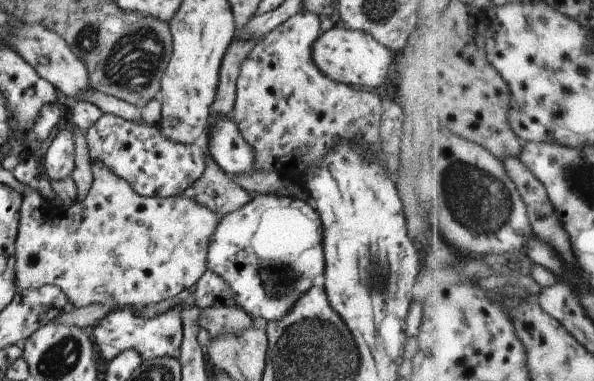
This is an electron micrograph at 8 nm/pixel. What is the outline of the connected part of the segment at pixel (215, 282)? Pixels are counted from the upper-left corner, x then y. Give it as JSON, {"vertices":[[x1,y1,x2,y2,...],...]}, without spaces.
{"vertices":[[206,270,206,273,200,277,196,283,196,305,202,309,207,307,229,307,236,308,236,301,234,301,234,293,228,287,228,283]]}

